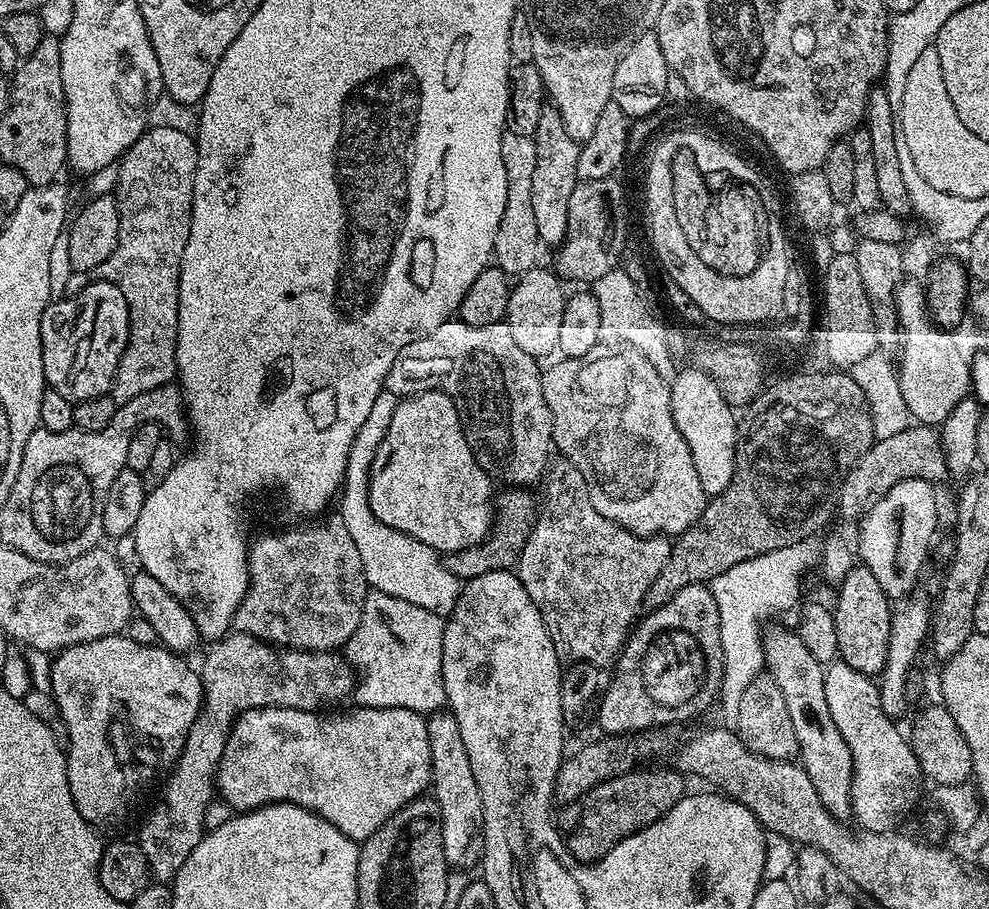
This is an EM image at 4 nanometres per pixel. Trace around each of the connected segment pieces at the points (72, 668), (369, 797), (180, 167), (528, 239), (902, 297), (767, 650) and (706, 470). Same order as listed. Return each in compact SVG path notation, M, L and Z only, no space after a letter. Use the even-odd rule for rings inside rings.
M127 634L107 636L106 638L75 644L69 648L61 648L58 655L52 660L52 686L50 691L61 708L62 718L65 719L66 728L69 730L69 746L66 755L68 757L70 794L74 798L74 806L78 806L78 814L82 814L82 818L86 818L89 824L93 826L112 824L119 816L126 815L128 807L135 802L136 795L147 784L154 783L156 779L159 781L175 765L180 752L184 749L190 726L194 726L198 711L198 672L195 667L191 668L184 660L187 659L183 655L169 652L163 646L139 645L138 642L132 641Z
M352 706L349 712L336 712L333 716L323 716L320 710L303 712L293 708L252 708L236 717L232 725L232 732L228 735L226 750L222 754L220 764L216 767L216 778L214 781L215 791L219 799L225 800L237 813L253 812L267 804L297 804L311 812L317 812L326 822L338 826L342 834L350 839L363 842L374 834L382 825L391 818L402 806L406 806L412 800L418 799L429 791L432 782L432 759L430 758L430 738L428 737L428 722L421 713L405 708L361 708Z
M149 126L130 146L119 161L115 198L118 206L118 246L95 275L116 284L128 303L128 345L118 362L116 377L110 393L115 404L130 402L154 386L171 384L177 379L176 347L178 346L178 282L182 266L182 250L190 238L192 195L196 173L196 141L182 130L170 126Z
M505 131L502 138L502 166L506 166L506 210L502 210L502 222L498 222L492 255L495 267L503 270L509 278L519 278L524 272L537 267L539 260L536 259L542 251L538 226L534 223L534 205L530 198L537 162L538 150L533 137Z
M911 278L902 280L896 288L895 304L897 325L901 333L900 350L902 350L900 360L898 359L897 376L909 417L919 425L933 427L943 425L958 402L967 399L971 393L969 357L965 356L951 331L941 329L930 319L926 306L925 287L921 283L919 285Z
M769 623L762 632L764 662L767 675L772 676L774 682L778 682L782 690L782 698L786 698L786 710L790 714L790 722L794 722L794 738L798 738L800 747L798 763L806 770L806 774L810 774L810 782L814 782L814 790L818 790L818 796L822 798L822 804L826 806L826 810L830 810L830 814L837 820L847 821L852 816L851 782L854 778L854 758L845 739L842 738L841 731L835 726L830 716L829 703L826 702L823 685L825 665L820 664L818 658L810 654L810 650L806 650L799 631L792 629L791 632L790 629L783 628L780 624L771 624Z
M699 366L681 367L670 382L670 410L674 414L674 426L678 426L678 432L686 438L686 446L690 446L694 470L698 470L698 482L702 482L705 497L722 494L730 486L736 469L738 420L736 424L737 413L726 402L722 390L718 390L718 382Z

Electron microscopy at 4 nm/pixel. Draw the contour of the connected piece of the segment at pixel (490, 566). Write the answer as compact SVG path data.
M524 486L515 490L504 490L494 500L494 519L492 530L480 544L470 546L466 550L447 553L443 557L446 570L457 576L460 581L467 582L478 578L478 574L490 574L494 570L507 572L515 569L520 562L520 555L526 546L526 538L530 538L532 526L538 515L538 500L531 496L529 489Z

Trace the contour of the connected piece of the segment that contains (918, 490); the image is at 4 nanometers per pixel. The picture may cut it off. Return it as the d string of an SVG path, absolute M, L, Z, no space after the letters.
M922 480L898 482L859 521L859 563L878 578L878 586L882 586L889 601L903 601L917 591L916 579L928 560L928 551L936 536L936 523L940 520L936 513L935 490L931 483Z

